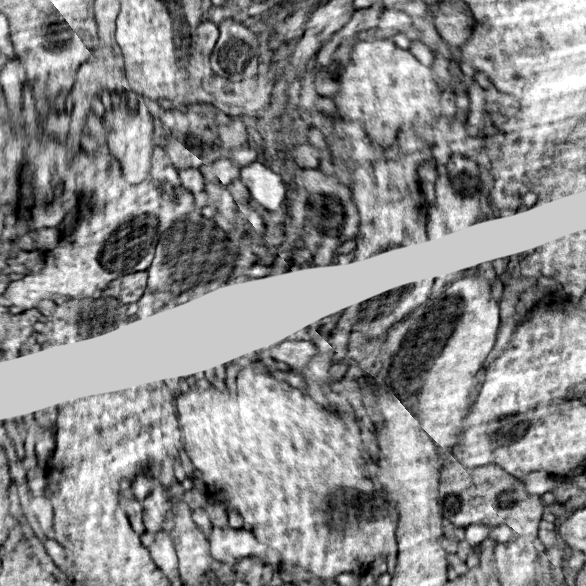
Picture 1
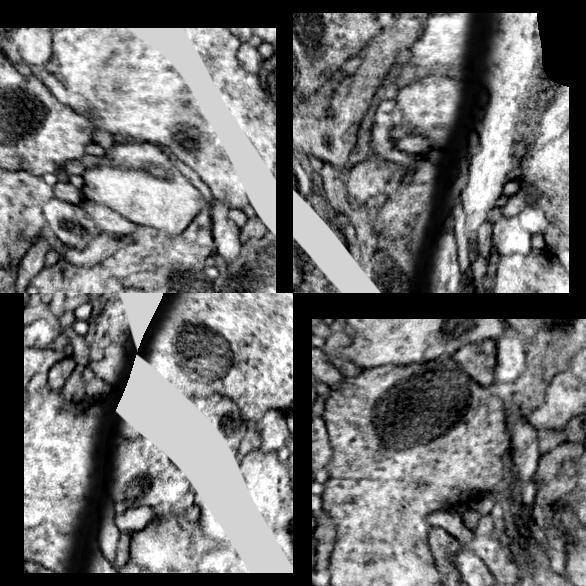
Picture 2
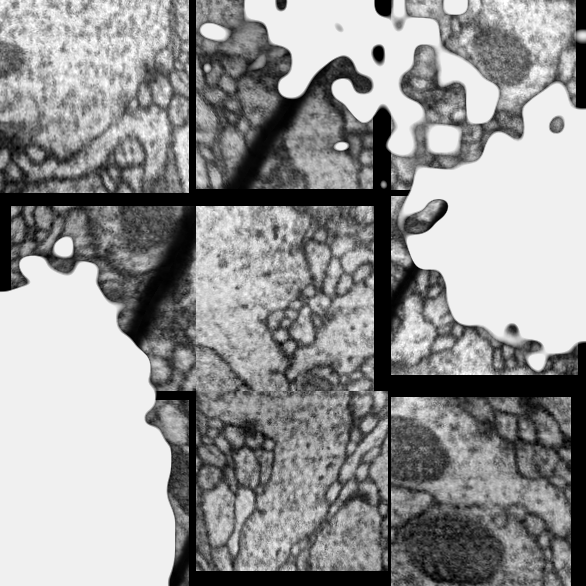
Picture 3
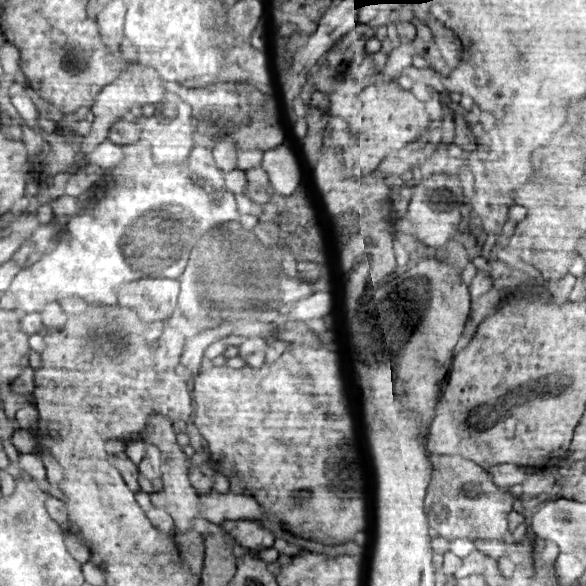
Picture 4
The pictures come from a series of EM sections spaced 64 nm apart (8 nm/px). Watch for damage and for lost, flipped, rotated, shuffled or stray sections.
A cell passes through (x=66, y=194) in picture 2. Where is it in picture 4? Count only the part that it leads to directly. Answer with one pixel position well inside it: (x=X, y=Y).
(x=128, y=132)

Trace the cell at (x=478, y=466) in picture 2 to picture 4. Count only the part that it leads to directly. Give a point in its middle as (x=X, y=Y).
(x=96, y=384)

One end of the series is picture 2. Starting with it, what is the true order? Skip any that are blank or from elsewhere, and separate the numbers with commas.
2, 3, 1, 4

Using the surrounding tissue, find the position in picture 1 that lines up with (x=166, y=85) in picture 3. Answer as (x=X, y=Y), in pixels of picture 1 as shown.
(x=208, y=506)

